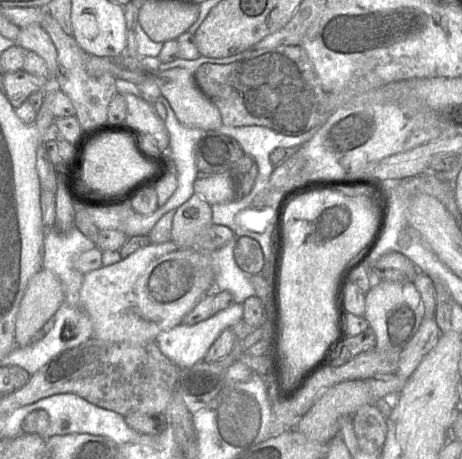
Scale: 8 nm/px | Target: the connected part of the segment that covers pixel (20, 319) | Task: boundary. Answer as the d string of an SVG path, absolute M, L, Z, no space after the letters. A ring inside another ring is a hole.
M41 269L28 282L15 325L17 347L33 342L34 335L55 315L64 301L63 285L48 269Z

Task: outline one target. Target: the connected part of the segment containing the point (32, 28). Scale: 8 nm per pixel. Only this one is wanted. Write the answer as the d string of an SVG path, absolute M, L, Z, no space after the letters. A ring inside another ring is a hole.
M30 24L21 28L16 44L27 51L38 53L45 60L52 76L58 73L57 49L41 24Z

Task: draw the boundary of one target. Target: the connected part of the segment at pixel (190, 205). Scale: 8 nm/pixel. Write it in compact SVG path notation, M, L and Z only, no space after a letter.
M194 193L176 209L171 241L187 248L194 248L196 236L212 224L212 205Z

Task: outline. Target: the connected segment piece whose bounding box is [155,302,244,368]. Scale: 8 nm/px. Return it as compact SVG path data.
M234 302L206 320L194 325L180 323L161 332L156 343L162 353L180 368L203 361L211 345L228 327L243 319L243 303Z

